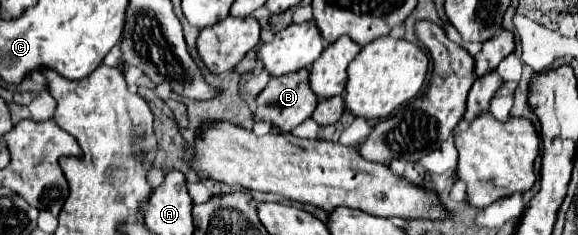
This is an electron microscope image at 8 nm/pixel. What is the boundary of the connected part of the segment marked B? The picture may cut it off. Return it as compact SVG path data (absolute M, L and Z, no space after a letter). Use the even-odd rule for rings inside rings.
M303 68L303 70L297 70L295 74L271 78L271 82L257 96L255 118L269 120L283 132L291 132L295 126L299 126L303 120L307 120L313 114L313 110L317 108L317 102L319 98L315 96L315 92L311 92L311 86L309 86L309 70Z

